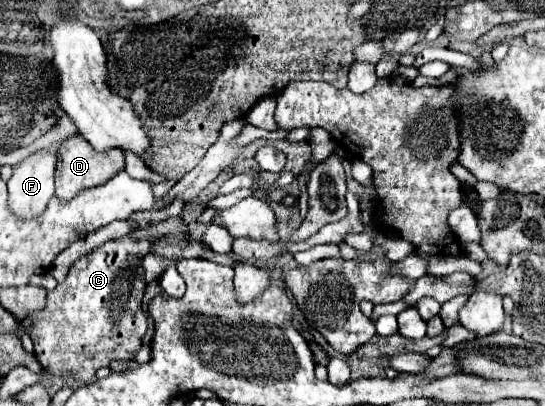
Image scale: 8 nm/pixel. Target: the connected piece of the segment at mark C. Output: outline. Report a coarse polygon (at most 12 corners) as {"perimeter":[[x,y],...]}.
{"perimeter":[[129,235],[79,257],[31,311],[41,367],[89,381],[147,329]]}

